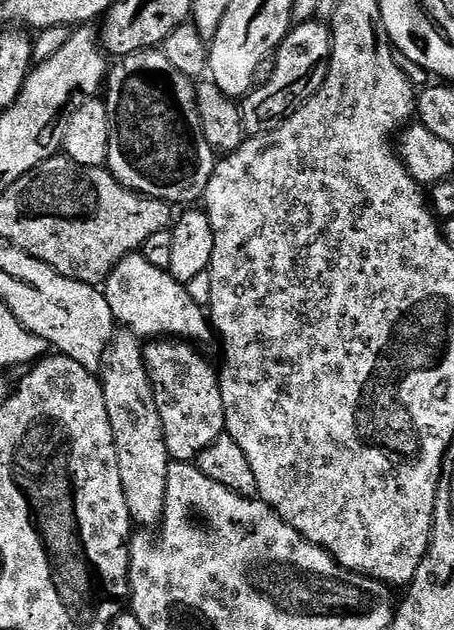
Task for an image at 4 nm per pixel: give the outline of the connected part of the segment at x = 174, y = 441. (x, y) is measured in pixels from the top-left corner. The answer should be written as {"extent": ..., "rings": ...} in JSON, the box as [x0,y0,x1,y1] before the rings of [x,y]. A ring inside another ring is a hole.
{"extent":[142,339,226,463],"rings":[[[154,339],[143,348],[142,358],[146,364],[146,374],[150,386],[154,388],[156,407],[160,411],[160,419],[164,427],[164,439],[171,458],[178,463],[193,462],[218,437],[223,436],[226,428],[224,403],[222,402],[222,383],[220,373],[206,362],[202,353],[197,353],[193,344],[182,339]]]}

